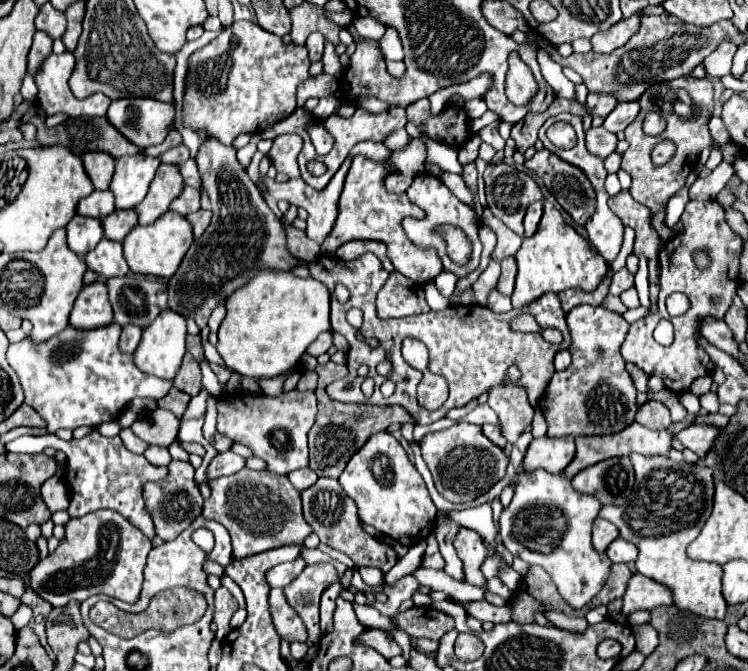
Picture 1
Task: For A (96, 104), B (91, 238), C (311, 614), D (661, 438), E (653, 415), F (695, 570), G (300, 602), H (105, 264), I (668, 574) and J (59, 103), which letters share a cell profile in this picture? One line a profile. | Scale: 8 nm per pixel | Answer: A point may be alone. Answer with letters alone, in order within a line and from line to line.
A J
B
C G
D
E
F I
H

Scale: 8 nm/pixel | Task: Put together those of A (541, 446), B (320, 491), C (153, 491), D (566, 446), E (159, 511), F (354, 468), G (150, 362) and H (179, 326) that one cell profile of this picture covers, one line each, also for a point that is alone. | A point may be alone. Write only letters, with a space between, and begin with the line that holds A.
A D
B
C E
F
G H

